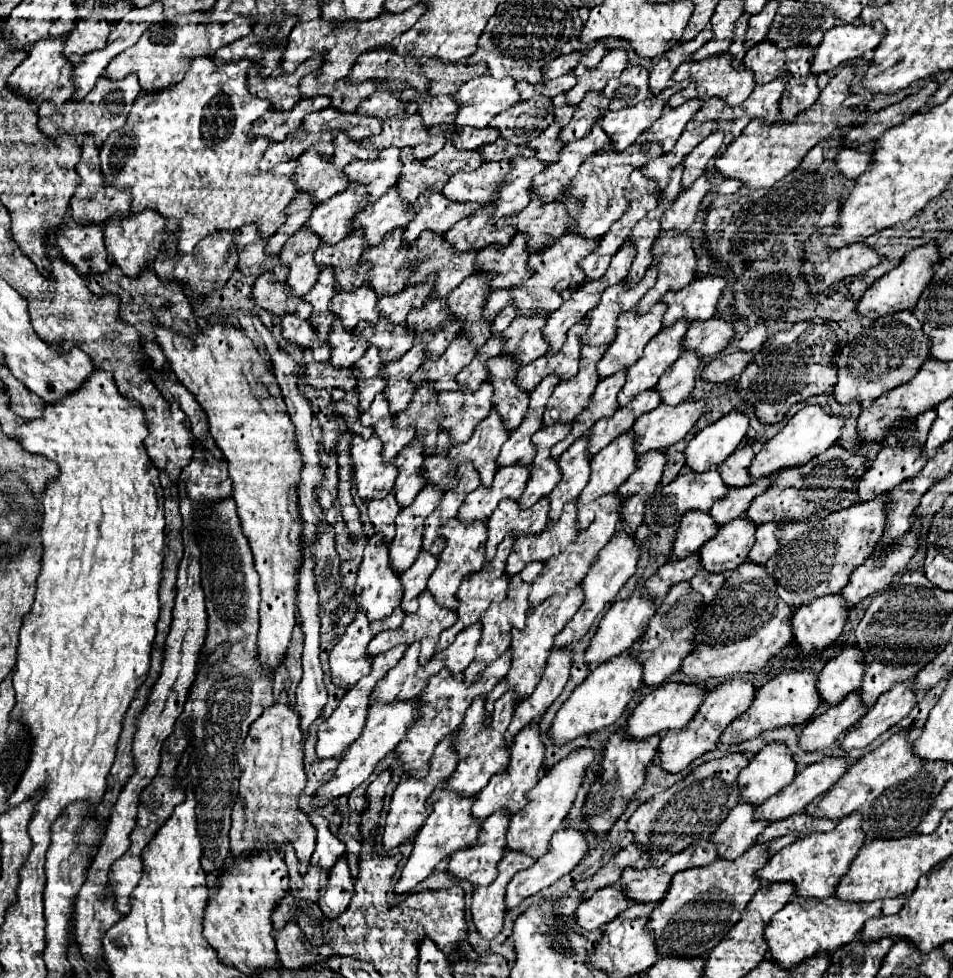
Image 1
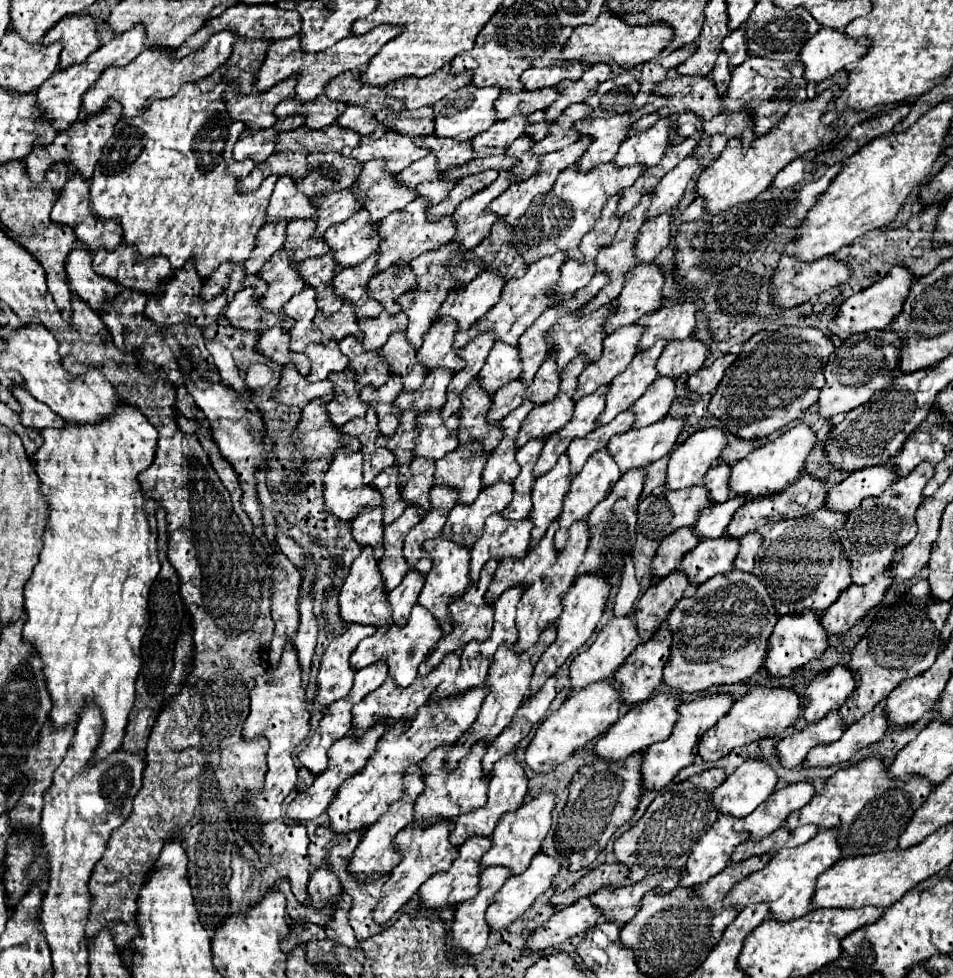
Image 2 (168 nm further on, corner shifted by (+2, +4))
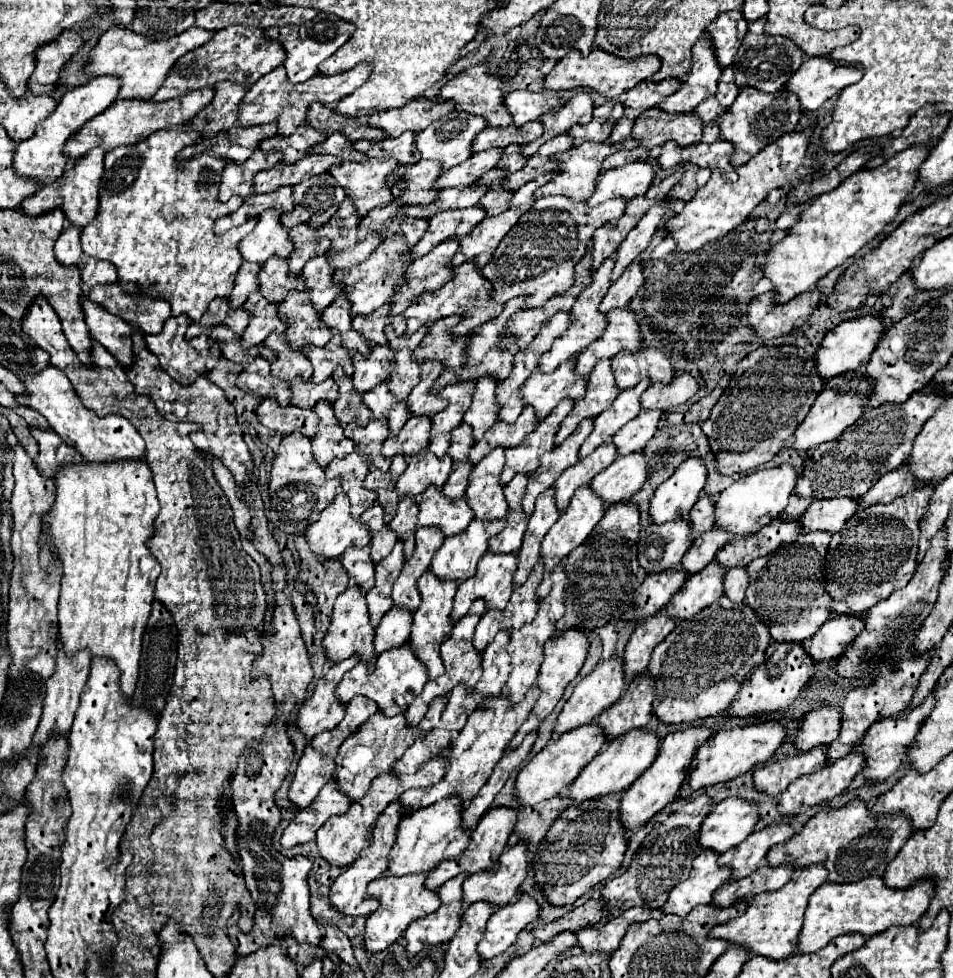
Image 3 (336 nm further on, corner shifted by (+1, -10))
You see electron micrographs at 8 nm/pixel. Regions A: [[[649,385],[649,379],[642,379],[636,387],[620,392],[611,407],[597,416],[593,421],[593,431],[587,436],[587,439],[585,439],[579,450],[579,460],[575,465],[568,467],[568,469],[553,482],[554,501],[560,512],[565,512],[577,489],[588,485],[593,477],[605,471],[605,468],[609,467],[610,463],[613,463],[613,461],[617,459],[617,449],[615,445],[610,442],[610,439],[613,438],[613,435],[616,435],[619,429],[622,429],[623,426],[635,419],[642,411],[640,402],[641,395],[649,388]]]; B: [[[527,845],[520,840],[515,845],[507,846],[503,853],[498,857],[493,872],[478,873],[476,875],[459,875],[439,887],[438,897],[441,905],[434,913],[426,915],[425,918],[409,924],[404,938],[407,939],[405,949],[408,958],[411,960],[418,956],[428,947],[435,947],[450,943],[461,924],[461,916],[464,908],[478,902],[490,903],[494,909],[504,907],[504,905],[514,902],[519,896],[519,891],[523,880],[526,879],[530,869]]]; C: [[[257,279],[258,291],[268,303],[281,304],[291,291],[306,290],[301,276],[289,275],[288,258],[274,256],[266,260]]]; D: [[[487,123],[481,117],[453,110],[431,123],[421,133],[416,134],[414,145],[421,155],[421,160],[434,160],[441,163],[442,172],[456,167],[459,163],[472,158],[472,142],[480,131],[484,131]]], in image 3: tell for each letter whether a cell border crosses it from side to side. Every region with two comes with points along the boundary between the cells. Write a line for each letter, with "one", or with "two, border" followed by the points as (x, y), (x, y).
A: two, border (609, 442), (600, 444), (579, 460)
B: two, border (466, 876), (462, 882), (460, 897), (461, 902), (465, 906)
C: one
D: one

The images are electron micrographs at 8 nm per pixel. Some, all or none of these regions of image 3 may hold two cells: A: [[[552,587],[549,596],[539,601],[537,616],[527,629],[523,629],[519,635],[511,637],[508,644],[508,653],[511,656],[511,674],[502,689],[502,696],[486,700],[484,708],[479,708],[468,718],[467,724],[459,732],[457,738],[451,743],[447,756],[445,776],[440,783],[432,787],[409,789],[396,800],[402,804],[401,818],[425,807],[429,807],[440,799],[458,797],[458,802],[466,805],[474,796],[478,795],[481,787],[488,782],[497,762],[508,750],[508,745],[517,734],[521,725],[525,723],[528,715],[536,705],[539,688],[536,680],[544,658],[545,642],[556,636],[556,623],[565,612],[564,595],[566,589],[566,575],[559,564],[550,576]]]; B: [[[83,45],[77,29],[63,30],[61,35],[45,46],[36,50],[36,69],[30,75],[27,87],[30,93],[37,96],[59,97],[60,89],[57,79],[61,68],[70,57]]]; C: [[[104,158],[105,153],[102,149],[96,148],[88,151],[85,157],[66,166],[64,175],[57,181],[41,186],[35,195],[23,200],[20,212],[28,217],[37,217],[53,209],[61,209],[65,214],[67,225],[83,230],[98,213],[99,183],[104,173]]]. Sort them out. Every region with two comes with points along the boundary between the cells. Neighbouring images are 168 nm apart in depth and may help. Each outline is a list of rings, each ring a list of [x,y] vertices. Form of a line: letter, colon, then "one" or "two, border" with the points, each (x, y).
A: two, border (535, 684), (514, 705), (502, 696)
B: one
C: one

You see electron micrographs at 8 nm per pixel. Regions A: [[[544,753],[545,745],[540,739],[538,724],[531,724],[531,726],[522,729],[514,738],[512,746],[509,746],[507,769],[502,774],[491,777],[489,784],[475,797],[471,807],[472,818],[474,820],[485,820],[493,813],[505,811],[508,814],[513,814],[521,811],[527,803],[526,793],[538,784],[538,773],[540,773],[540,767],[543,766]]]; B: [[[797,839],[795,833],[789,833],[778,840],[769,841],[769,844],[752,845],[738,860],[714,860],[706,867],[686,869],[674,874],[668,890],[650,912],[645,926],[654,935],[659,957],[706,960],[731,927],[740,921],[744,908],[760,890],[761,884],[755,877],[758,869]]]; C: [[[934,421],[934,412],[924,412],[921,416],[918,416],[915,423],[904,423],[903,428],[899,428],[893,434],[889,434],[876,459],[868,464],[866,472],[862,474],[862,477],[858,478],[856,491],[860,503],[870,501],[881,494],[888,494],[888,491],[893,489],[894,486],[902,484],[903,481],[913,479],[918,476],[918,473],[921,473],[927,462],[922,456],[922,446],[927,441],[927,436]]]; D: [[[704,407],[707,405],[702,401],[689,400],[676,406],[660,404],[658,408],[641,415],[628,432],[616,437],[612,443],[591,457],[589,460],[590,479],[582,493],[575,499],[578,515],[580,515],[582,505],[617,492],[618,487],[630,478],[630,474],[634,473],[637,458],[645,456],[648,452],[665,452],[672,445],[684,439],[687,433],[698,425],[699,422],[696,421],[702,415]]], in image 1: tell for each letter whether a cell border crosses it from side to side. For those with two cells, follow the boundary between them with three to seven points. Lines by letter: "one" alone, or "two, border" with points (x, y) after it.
A: one
B: one
C: one
D: two, border (628, 430), (634, 440), (633, 450), (637, 457)

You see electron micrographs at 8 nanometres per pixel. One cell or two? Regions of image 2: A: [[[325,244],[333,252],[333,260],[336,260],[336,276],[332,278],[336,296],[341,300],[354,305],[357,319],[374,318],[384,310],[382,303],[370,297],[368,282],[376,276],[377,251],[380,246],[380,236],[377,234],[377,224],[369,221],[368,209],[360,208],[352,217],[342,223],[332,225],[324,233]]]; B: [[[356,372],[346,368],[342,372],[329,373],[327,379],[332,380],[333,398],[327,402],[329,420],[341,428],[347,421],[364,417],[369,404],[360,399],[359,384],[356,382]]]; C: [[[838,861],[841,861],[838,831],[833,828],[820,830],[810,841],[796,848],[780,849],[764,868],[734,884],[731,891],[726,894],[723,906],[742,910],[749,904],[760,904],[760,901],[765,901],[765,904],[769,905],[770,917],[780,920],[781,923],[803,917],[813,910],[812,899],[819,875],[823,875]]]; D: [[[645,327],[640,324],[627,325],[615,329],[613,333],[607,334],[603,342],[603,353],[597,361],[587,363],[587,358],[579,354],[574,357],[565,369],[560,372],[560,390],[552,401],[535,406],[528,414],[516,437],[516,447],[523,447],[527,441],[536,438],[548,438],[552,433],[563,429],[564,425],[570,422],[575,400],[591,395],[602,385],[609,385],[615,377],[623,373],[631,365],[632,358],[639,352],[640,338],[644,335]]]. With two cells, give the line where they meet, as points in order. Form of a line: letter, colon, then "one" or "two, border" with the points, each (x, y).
A: two, border (376, 254), (371, 254), (357, 264), (344, 267), (338, 271)
B: one
C: one
D: two, border (587, 363), (577, 376), (577, 385), (572, 394), (574, 400)

